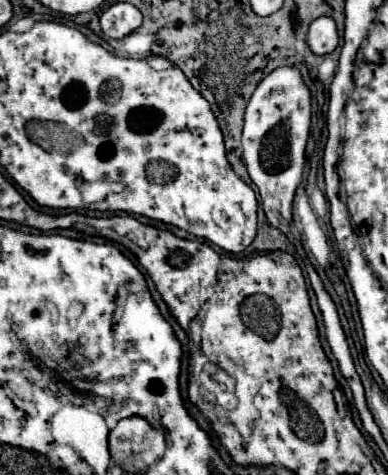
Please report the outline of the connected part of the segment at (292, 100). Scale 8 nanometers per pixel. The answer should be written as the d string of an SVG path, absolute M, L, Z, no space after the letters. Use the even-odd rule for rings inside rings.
M281 67L271 71L253 91L243 127L243 157L251 181L259 189L261 205L267 221L291 235L291 203L295 189L301 183L301 173L305 165L305 145L311 127L311 95L305 87L301 73L295 67Z

